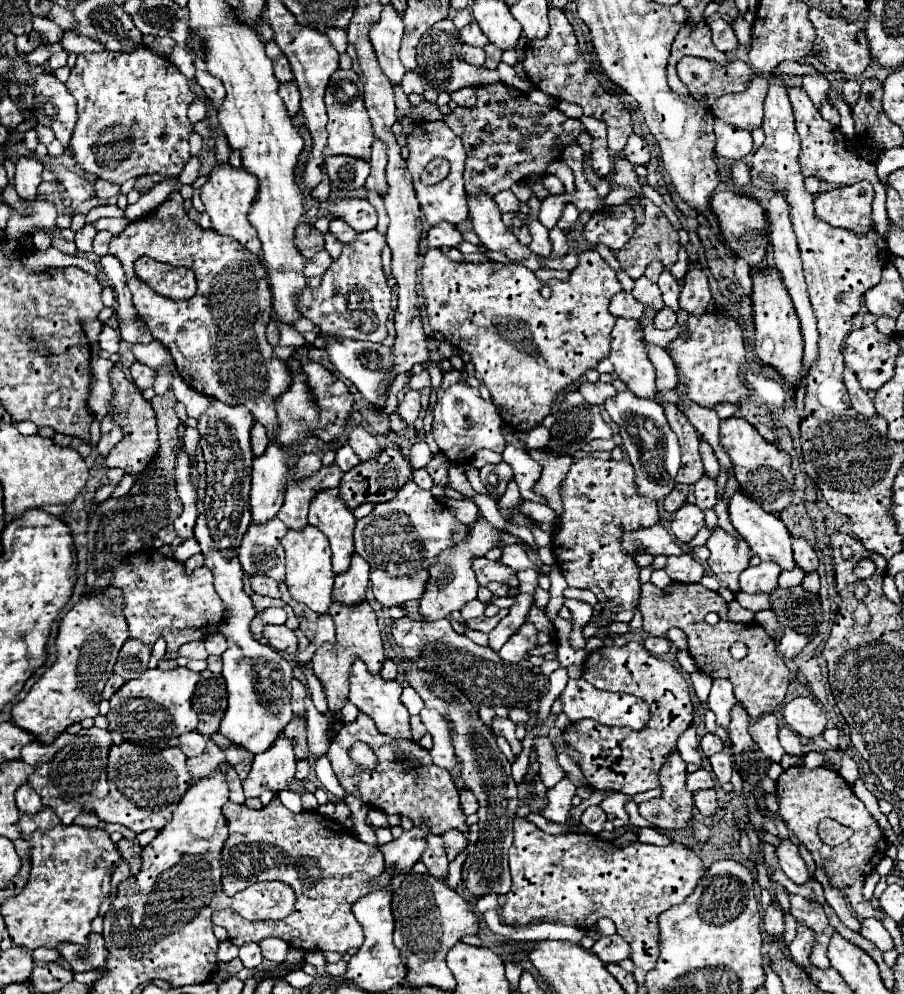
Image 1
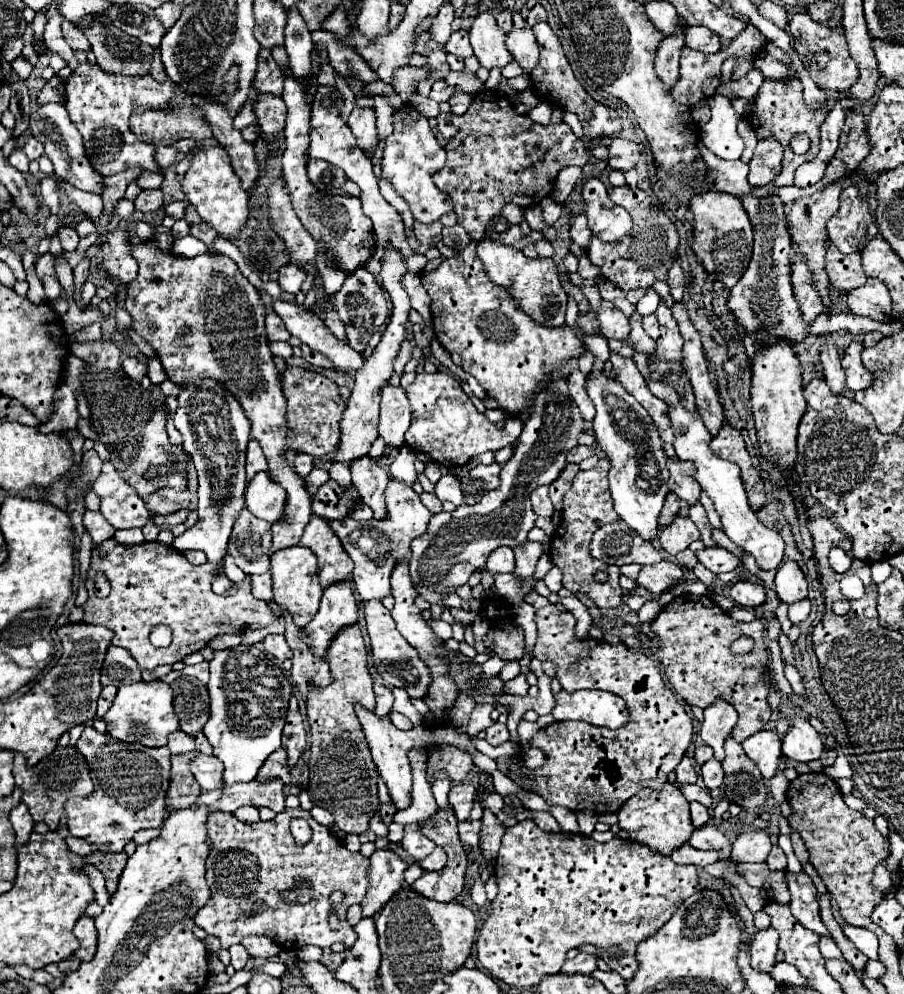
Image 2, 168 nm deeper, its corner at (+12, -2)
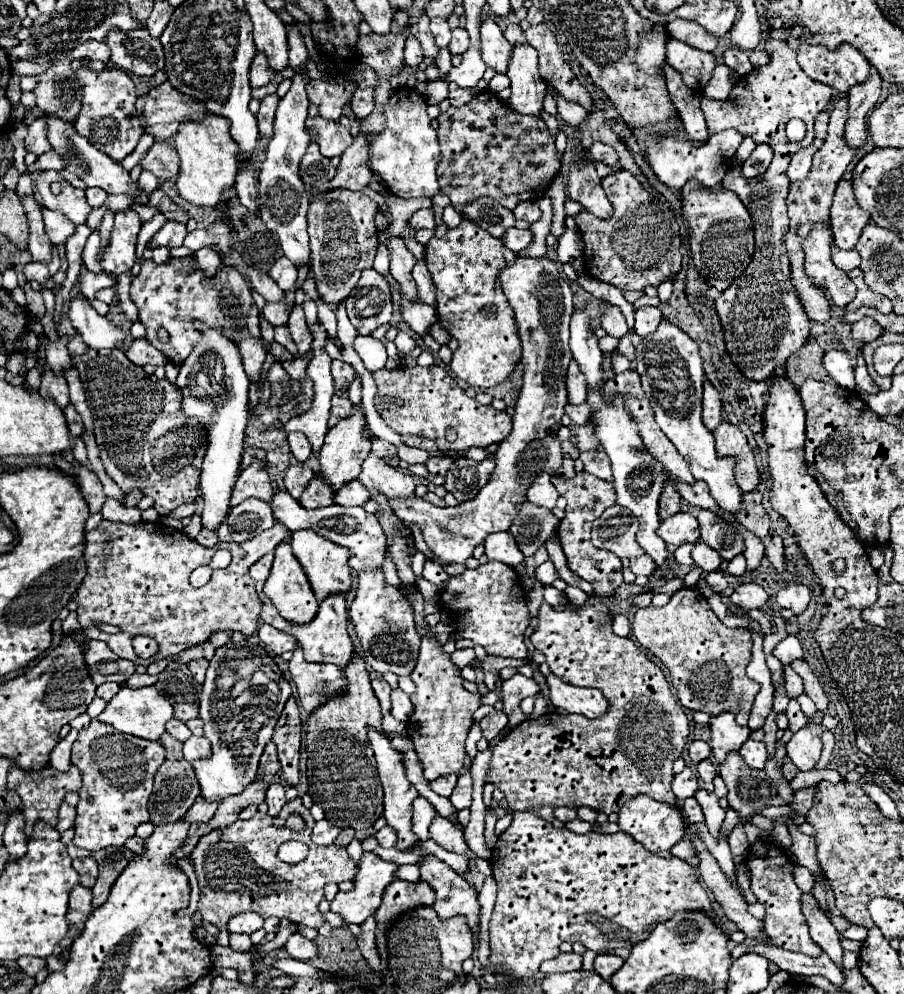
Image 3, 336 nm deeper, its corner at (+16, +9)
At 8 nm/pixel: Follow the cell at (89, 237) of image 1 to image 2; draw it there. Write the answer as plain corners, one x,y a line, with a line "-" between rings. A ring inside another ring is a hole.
60,227
58,229
58,237
60,237
60,243
62,243
62,249
64,251
74,251
78,247
78,233
74,231
74,227

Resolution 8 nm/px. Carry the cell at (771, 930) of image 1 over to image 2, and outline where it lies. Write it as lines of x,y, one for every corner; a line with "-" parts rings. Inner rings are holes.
772,927
766,931
758,931
758,935
754,937
754,943
752,943
752,949
750,949
752,969
770,973
772,967
776,965
776,951
778,951
776,931
772,931

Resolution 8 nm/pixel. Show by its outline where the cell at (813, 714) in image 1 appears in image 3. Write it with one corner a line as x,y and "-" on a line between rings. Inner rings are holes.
808,722
804,728
792,734
786,742
786,750
790,760
798,770
812,770
822,752
822,726
816,722

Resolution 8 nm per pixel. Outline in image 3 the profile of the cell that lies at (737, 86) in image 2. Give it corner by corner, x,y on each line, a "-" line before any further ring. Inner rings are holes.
731,47
723,55
724,64
730,69
736,70
739,77
747,76
754,70
747,53
739,48

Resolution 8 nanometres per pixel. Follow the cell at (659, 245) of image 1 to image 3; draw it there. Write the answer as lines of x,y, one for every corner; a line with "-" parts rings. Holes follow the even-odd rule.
620,170
620,172
606,176
602,180
602,186
604,186
610,202
614,204
612,218
600,220
585,208
584,212
580,212
575,217
580,236
584,240
584,262
586,262
590,276
594,276
606,284
612,284
620,290
644,290
646,286
658,286
666,278
674,276
680,270
680,258
682,258
678,222
676,222
674,214
668,208
664,208
662,204
658,204
654,200
654,196
648,190
644,190
644,186
628,170

